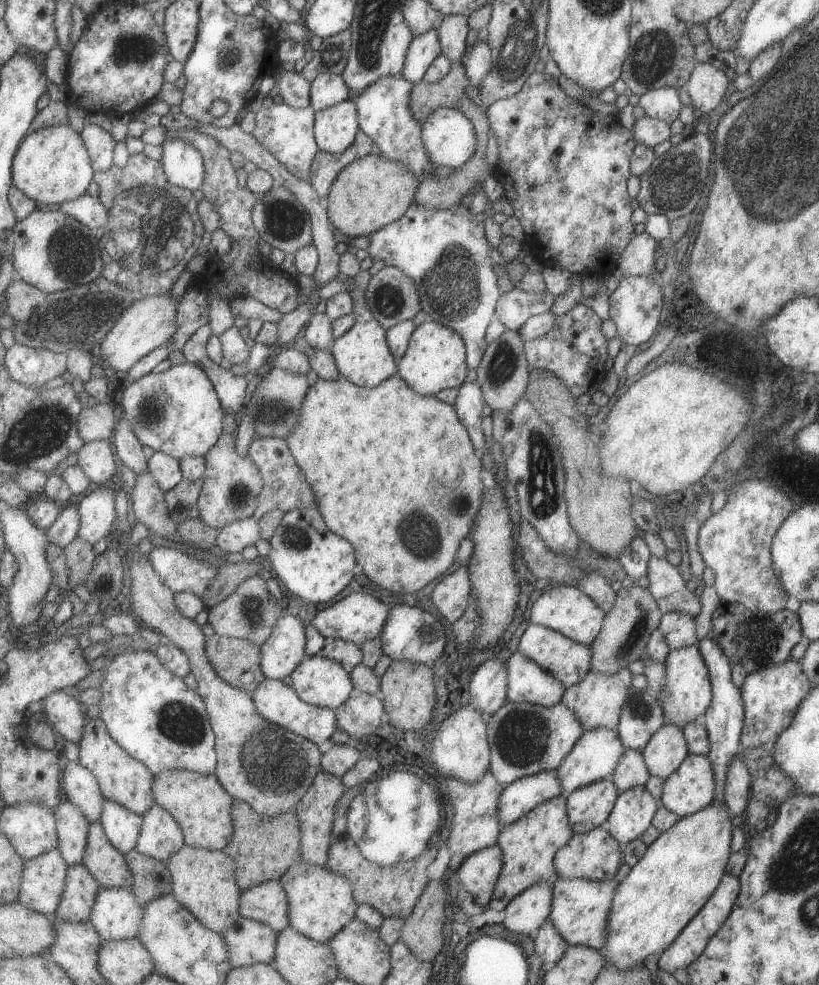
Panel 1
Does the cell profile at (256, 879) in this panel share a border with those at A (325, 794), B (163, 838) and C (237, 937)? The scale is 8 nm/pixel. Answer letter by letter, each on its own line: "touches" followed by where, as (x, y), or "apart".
A: touches (301, 833)
B: apart
C: apart

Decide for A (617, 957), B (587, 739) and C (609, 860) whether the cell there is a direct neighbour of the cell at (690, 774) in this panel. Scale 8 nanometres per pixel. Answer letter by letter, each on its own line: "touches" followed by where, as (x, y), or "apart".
A: touches (696, 811)
B: apart
C: apart

